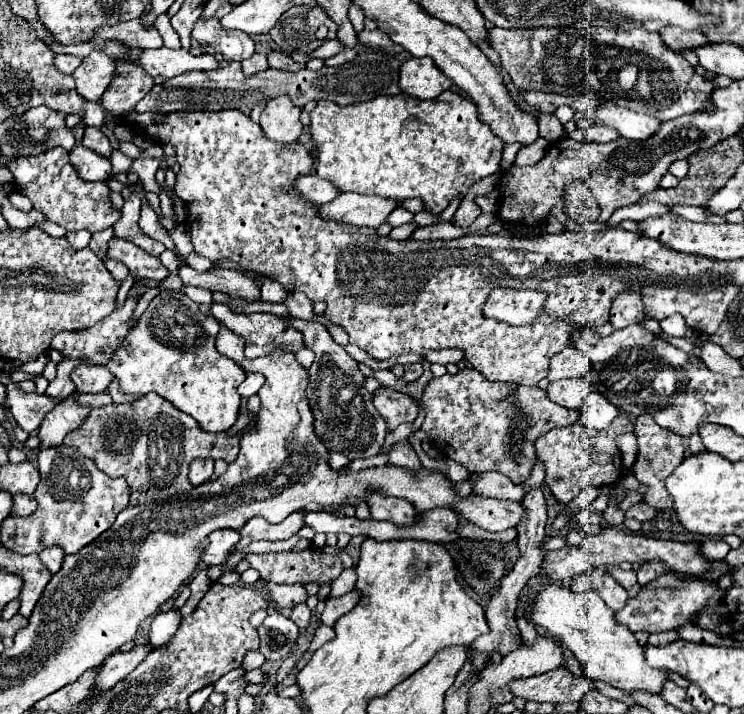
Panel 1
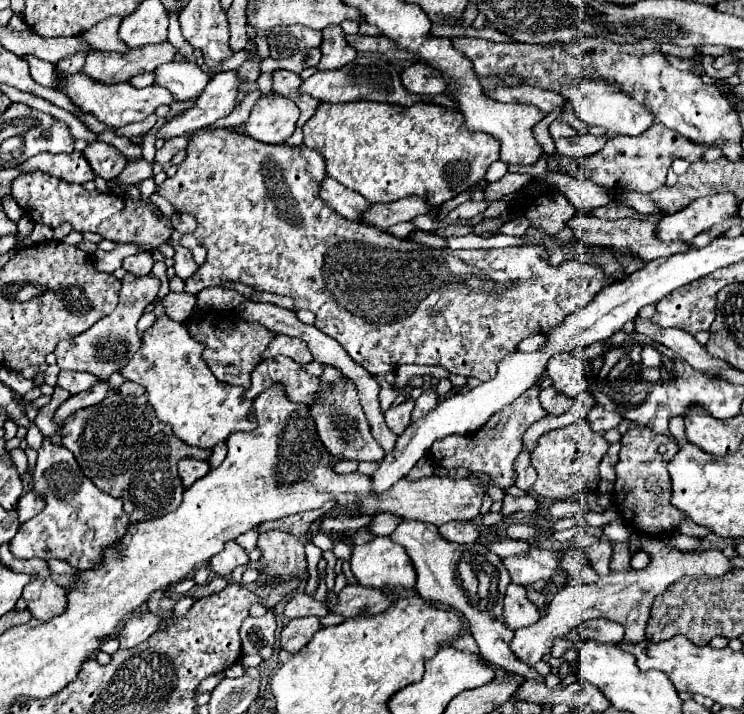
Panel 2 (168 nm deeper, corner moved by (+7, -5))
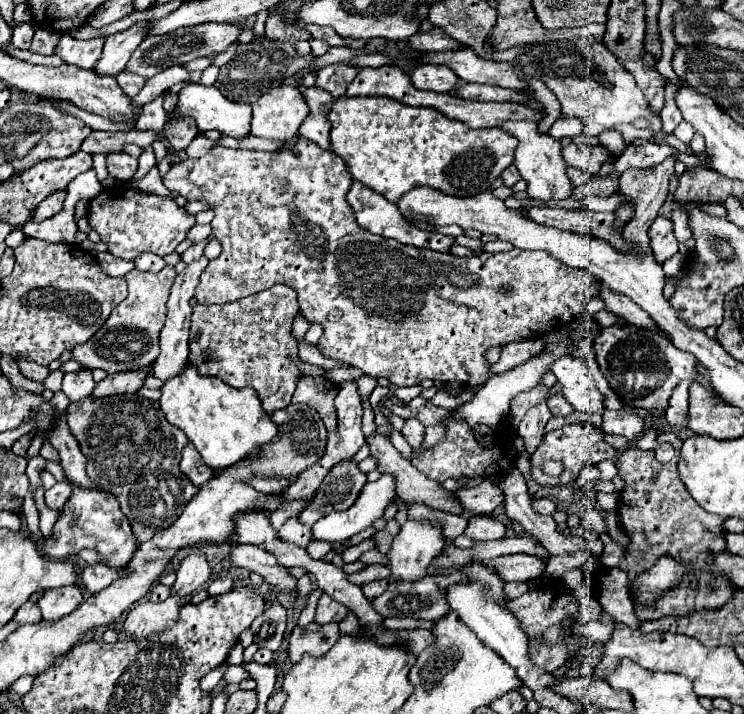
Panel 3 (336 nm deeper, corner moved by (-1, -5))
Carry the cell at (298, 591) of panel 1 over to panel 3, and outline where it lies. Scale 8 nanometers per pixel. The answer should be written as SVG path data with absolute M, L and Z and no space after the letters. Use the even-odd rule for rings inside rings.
M322 594L318 600L318 608L316 608L316 622L318 624L326 624L326 622L340 622L346 616L346 608L344 604L336 602L332 596Z

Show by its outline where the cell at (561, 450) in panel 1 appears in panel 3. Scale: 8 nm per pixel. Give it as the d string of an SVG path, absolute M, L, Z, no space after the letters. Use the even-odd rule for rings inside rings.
M578 422L578 424L568 424L560 430L552 430L544 436L546 440L542 440L540 448L536 448L536 452L532 454L532 478L540 484L540 486L556 486L556 484L570 484L578 478L578 474L582 472L584 466L588 464L598 464L602 460L610 460L616 458L616 450L612 446L608 446L604 442L604 432L600 428L596 428L590 422ZM546 460L556 460L562 462L564 470L560 476L548 476L542 470L542 464Z

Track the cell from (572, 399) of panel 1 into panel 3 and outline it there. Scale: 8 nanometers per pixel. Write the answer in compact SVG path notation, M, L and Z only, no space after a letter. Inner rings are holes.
M552 394L552 398L548 398L548 408L554 416L570 416L574 412L572 404L568 404L562 394Z

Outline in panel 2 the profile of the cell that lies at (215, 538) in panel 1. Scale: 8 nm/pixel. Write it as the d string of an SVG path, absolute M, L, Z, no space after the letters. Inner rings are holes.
M228 542L224 550L212 558L212 570L220 576L230 576L236 566L246 566L248 562L248 552L240 544Z

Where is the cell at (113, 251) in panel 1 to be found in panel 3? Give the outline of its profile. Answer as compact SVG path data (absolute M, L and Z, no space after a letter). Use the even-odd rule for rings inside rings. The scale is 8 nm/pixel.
M144 254L144 256L138 256L136 260L134 260L134 264L136 264L136 268L138 270L142 270L142 272L160 272L164 266L166 266L166 262L160 258L160 256L156 256L156 254Z

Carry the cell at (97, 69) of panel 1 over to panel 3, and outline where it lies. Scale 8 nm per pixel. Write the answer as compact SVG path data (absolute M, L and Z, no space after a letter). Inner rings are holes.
M204 22L198 26L188 26L188 28L178 28L176 32L170 34L160 34L160 36L148 36L142 40L142 44L134 50L130 62L126 64L128 74L138 74L142 78L152 78L154 74L162 72L168 66L174 64L186 64L190 60L196 60L200 56L214 56L224 52L242 32L240 24L218 24L218 22Z

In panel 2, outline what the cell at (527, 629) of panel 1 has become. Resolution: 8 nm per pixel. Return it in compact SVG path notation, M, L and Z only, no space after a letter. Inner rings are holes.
M510 584L504 598L504 622L510 630L534 624L540 618L538 608L526 598L526 588Z

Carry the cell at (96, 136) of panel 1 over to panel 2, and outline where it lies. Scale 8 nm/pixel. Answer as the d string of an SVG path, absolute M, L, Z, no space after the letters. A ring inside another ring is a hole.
M92 142L84 150L84 156L90 162L94 174L104 178L104 180L118 178L120 172L124 170L124 166L126 166L124 154L120 150L116 150L114 146L108 146L104 142Z

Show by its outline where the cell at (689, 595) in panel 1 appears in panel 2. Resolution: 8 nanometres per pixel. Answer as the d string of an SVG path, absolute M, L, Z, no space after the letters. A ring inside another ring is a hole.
M598 618L598 620L588 620L576 628L572 628L568 634L564 634L564 640L570 640L570 642L576 642L576 640L598 640L598 642L606 642L606 644L614 644L614 642L620 642L624 636L624 628L612 620L604 620L604 618Z

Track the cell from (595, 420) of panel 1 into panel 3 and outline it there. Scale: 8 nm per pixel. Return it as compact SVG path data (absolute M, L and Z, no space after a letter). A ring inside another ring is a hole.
M606 410L602 416L602 430L606 434L638 438L644 432L644 420L628 410Z

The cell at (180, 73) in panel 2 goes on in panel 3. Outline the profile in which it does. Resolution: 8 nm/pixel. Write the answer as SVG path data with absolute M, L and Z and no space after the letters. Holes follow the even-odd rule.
M184 82L182 90L178 92L176 112L192 116L196 120L196 126L200 128L200 132L220 130L222 134L228 134L228 136L234 136L234 138L244 138L244 136L250 134L250 120L252 120L250 104L230 102L214 86L204 86L204 84L198 84L198 82Z

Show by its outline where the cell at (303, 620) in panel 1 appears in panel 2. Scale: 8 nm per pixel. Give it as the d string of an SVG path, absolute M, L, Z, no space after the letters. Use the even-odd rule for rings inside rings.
M316 616L290 620L290 624L280 634L280 646L284 650L296 654L300 648L304 648L312 640L312 636L320 628L322 628L322 624L320 624L320 618L316 618Z

